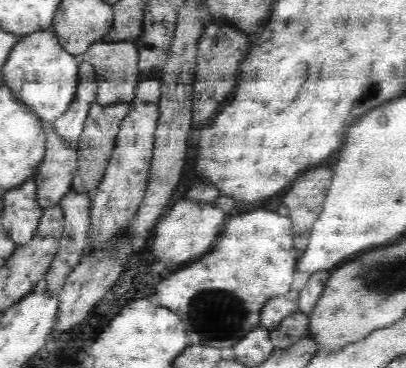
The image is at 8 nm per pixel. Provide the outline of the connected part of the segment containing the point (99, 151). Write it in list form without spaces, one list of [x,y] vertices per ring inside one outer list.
[[[95,102],[91,105],[82,138],[76,149],[78,154],[78,169],[74,177],[73,192],[91,194],[97,189],[105,175],[107,165],[115,149],[114,145],[123,119],[126,118],[130,109],[131,102],[116,103],[110,106],[102,106]]]

